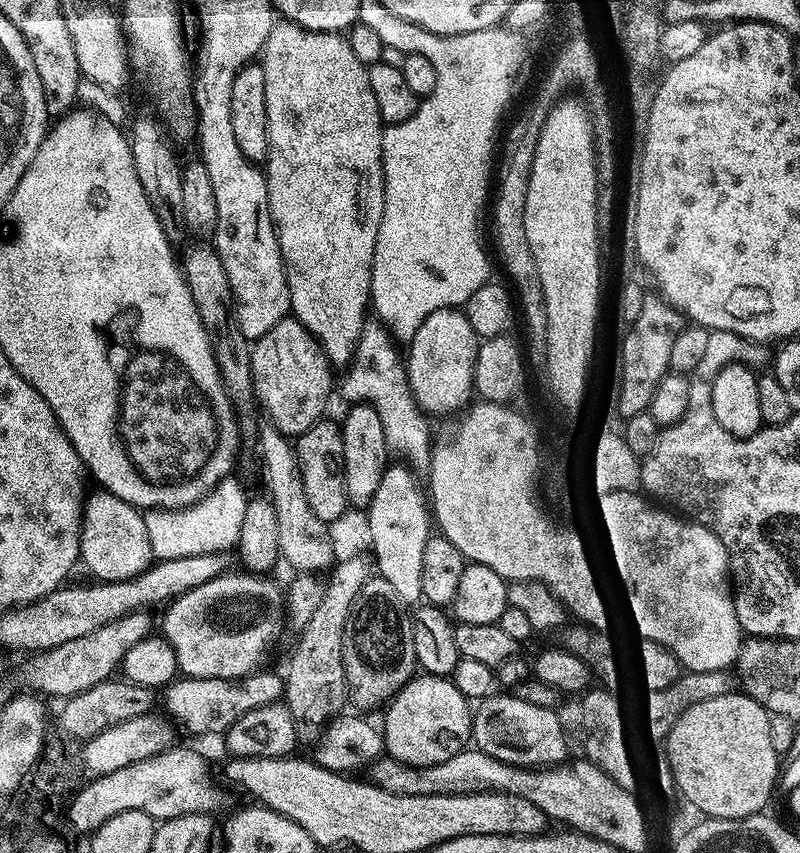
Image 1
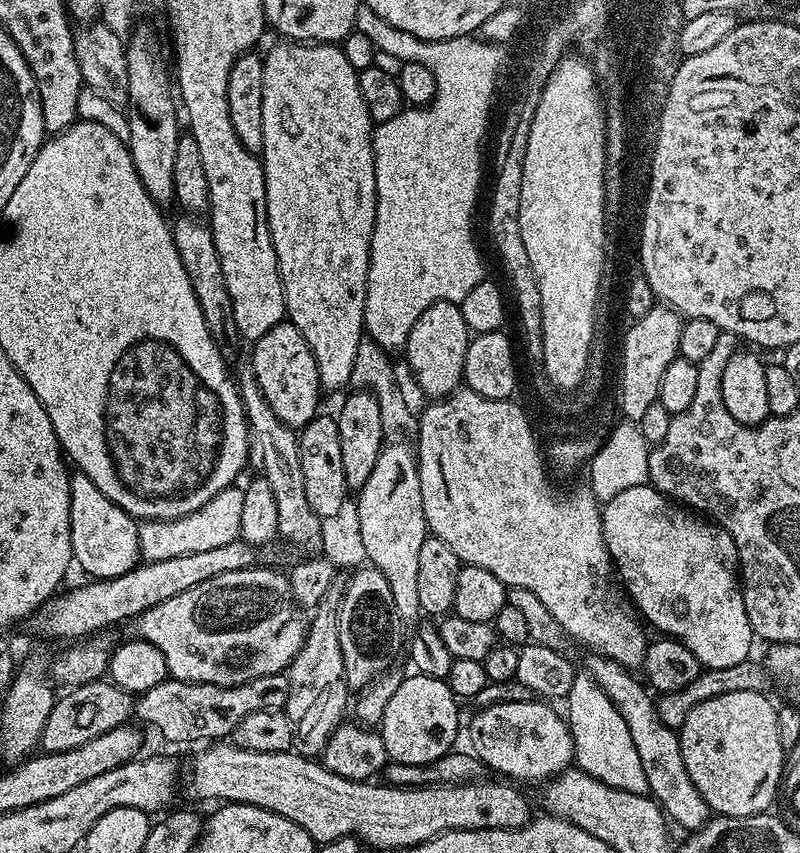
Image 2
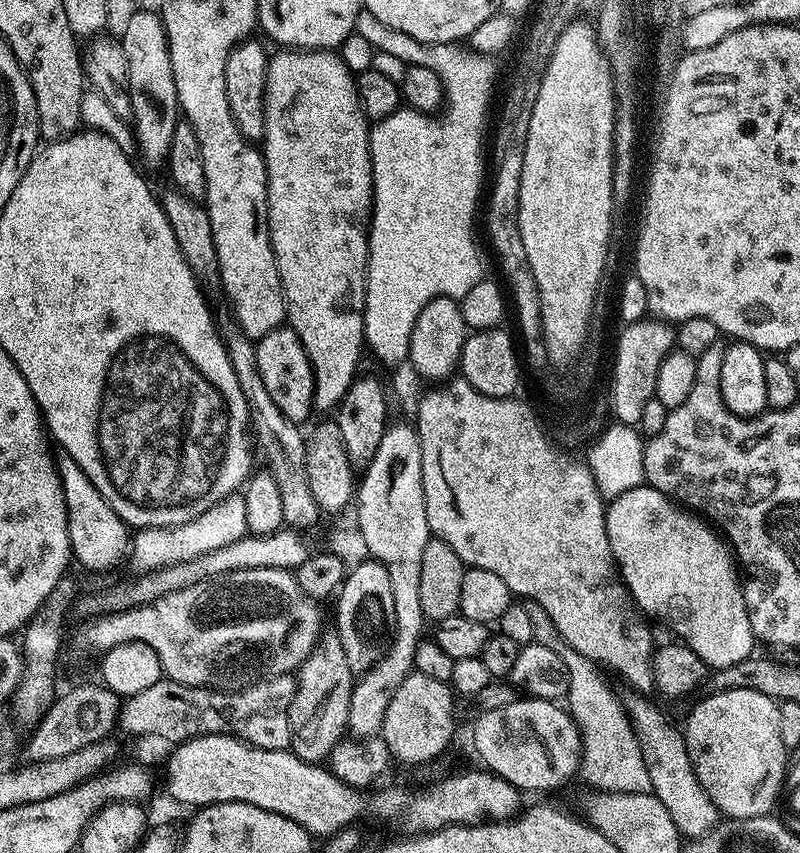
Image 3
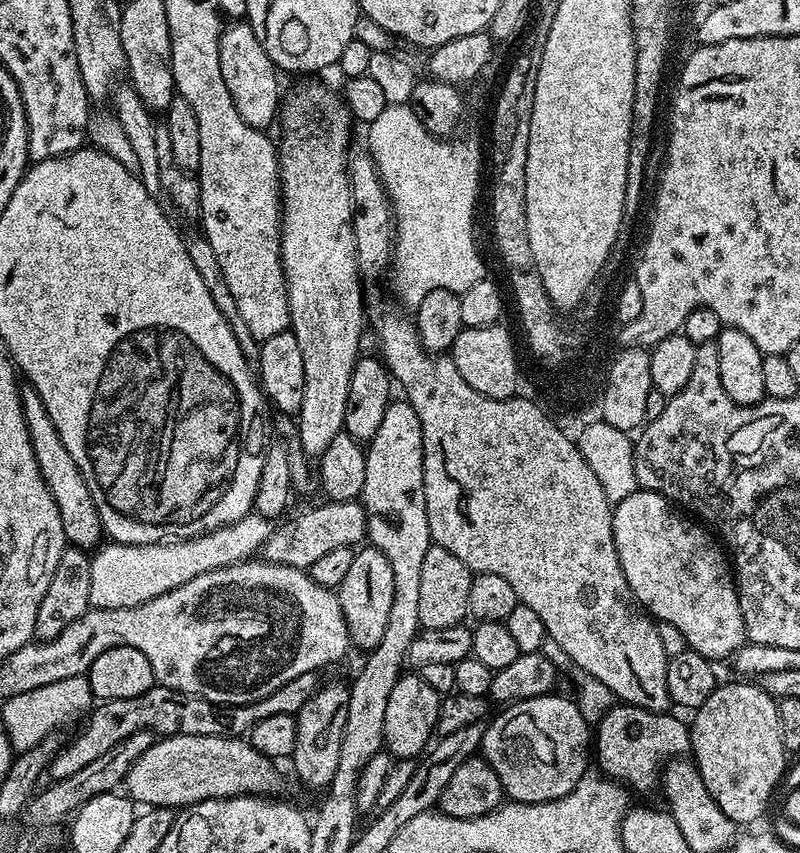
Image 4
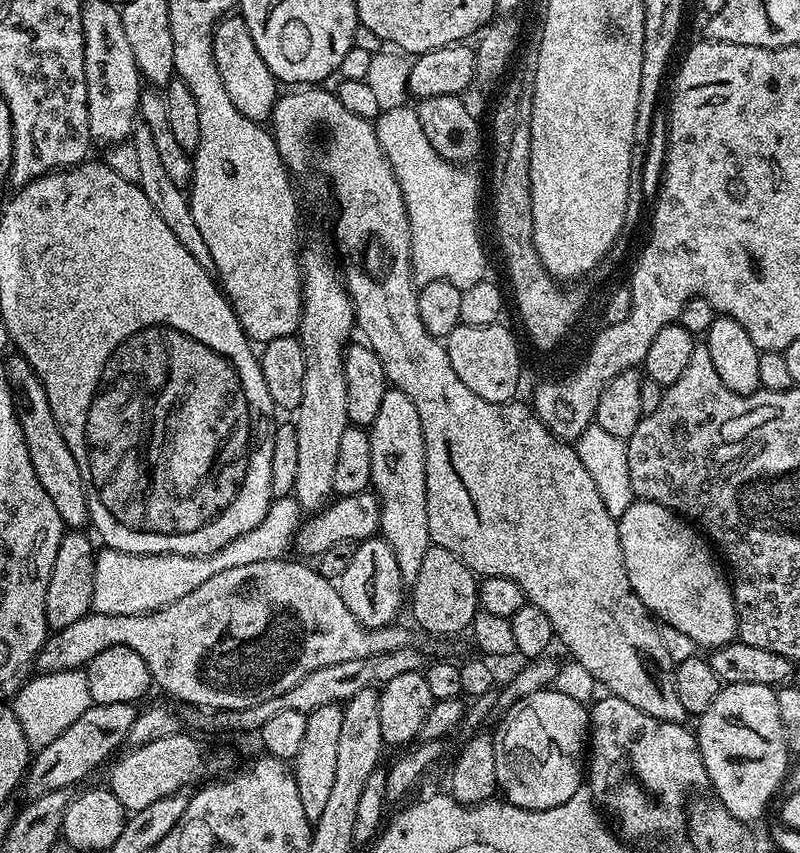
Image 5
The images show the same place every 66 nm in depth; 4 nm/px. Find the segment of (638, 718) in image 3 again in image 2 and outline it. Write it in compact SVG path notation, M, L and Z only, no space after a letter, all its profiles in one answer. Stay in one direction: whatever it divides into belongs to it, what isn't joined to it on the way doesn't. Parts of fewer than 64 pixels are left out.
M596 658L593 661L591 671L600 689L612 699L630 730L630 738L638 750L638 758L642 762L642 770L646 774L648 792L652 799L664 809L665 817L675 827L676 824L680 828L688 828L687 830L704 827L710 819L708 803L698 794L694 782L690 782L686 766L682 762L679 737L673 729L660 723L654 700L648 697L649 689L639 679L636 681L632 677L635 675L629 669L623 668L617 660Z

